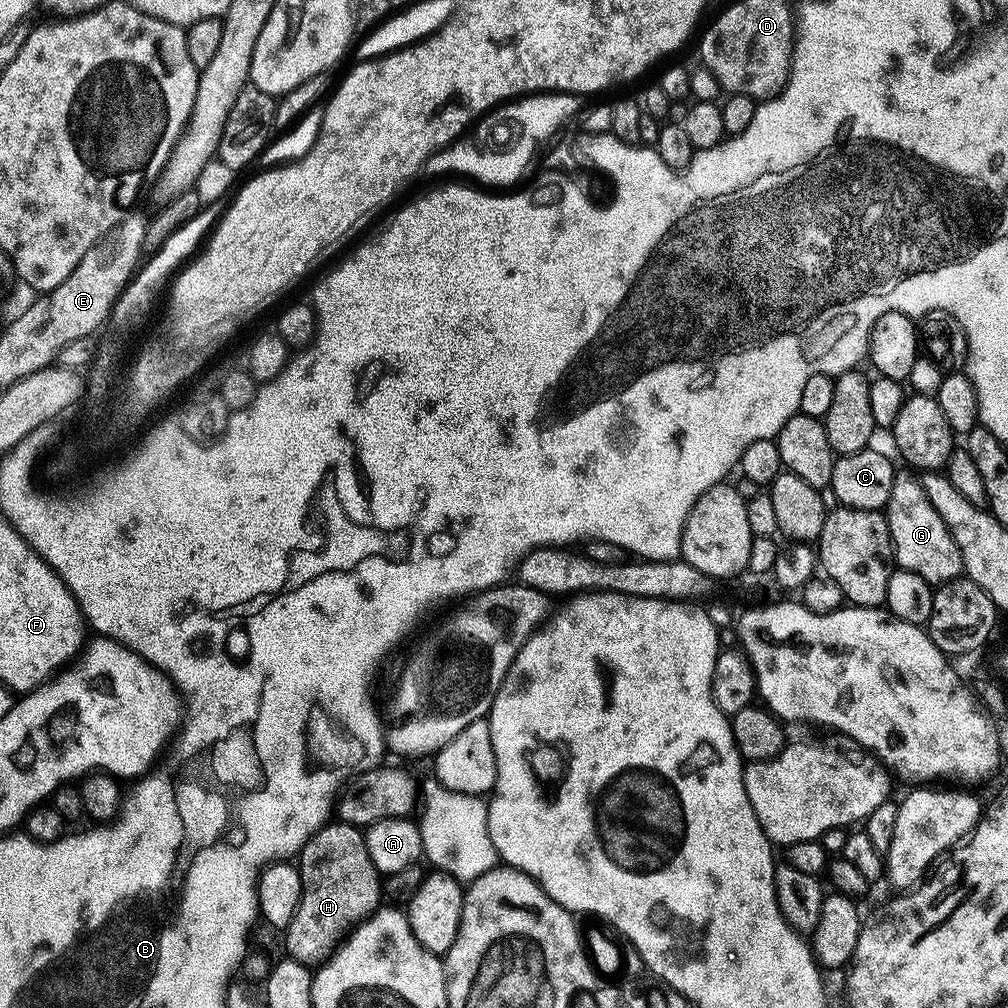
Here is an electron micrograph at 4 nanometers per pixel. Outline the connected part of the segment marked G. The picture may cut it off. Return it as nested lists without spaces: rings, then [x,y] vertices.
[[[897,471],[886,505],[895,563],[901,569],[920,575],[931,586],[949,584],[964,572],[962,554],[946,522],[942,522],[938,510],[930,506],[930,498],[926,498],[919,479],[908,472]]]

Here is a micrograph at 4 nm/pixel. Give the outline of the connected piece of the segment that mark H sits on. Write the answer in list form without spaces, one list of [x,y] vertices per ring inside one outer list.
[[[325,823],[316,829],[298,853],[302,898],[294,918],[283,933],[287,955],[316,966],[382,904],[382,874],[370,862],[364,832],[355,824]]]

